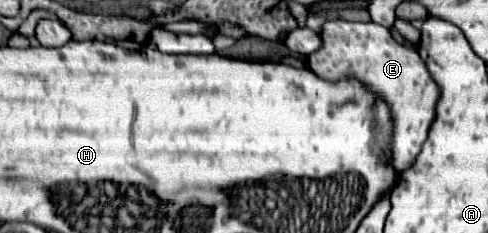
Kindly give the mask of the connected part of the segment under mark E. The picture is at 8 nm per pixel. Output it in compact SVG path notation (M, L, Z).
M334 20L324 24L322 48L308 56L308 68L328 82L356 78L374 96L384 98L392 114L392 166L398 172L412 166L424 138L428 136L428 126L432 124L438 98L438 86L432 82L416 46L400 46L388 28L374 22L362 24Z

